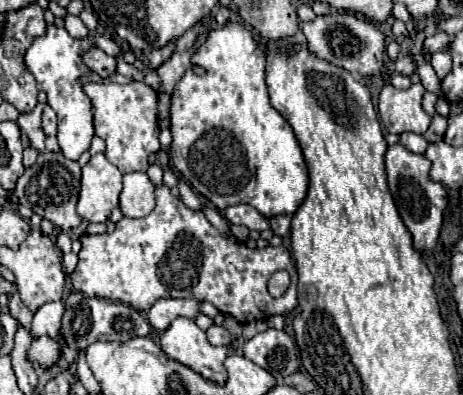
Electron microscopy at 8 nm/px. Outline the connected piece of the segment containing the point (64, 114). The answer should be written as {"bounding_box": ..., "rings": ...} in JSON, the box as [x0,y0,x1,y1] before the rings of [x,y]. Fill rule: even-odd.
{"bounding_box":[24,25,94,159],"rings":[[[48,25],[42,37],[36,37],[24,55],[24,67],[28,73],[34,75],[36,85],[40,91],[48,95],[48,105],[58,115],[58,143],[62,153],[68,159],[78,159],[84,151],[88,151],[90,141],[94,137],[92,125],[92,103],[90,97],[84,93],[84,83],[80,77],[88,75],[90,69],[82,63],[82,55],[94,45],[94,37],[88,35],[86,39],[74,39],[68,35],[64,27]]]}

